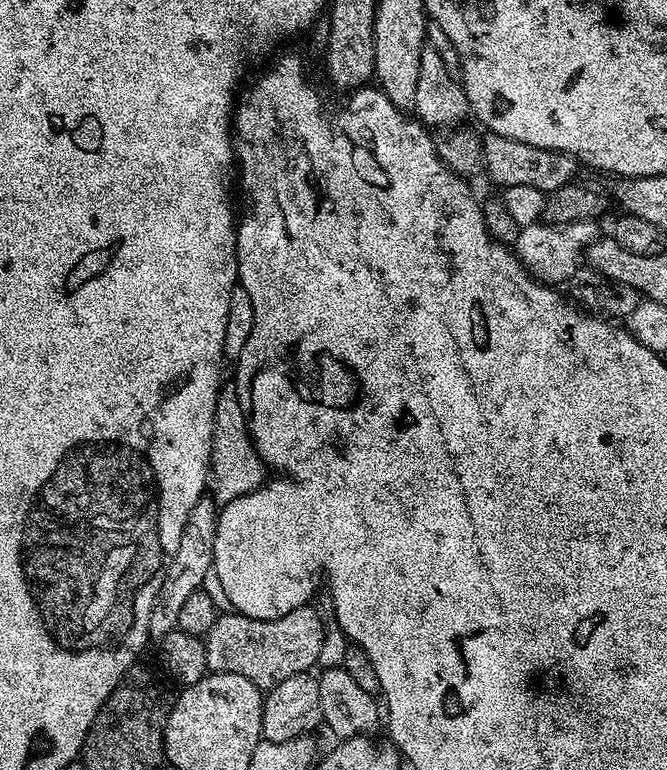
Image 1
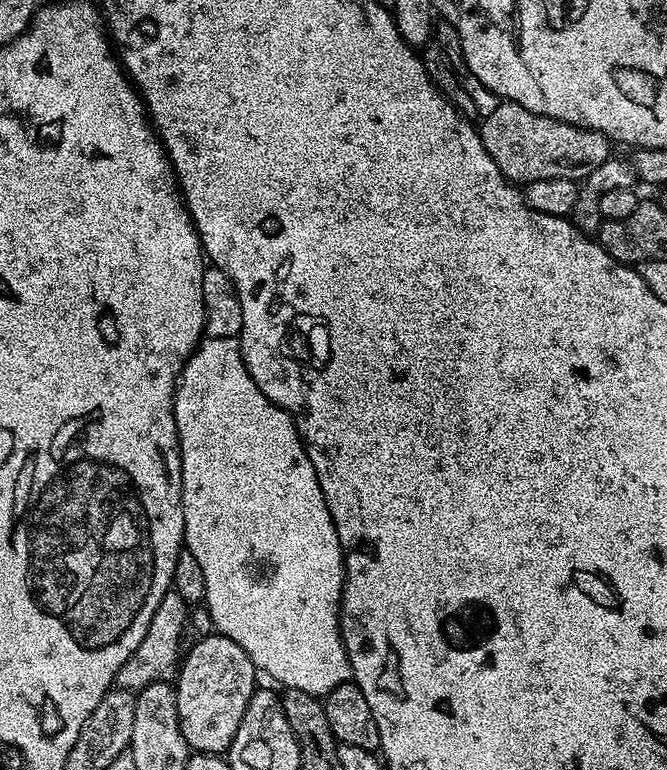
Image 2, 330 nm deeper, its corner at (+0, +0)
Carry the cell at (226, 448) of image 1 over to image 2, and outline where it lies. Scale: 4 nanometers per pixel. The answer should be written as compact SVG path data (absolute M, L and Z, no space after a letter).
M237 337L201 339L184 369L180 379L176 381L176 390L172 398L172 413L176 423L176 441L180 447L180 473L182 474L182 514L184 515L183 547L202 566L202 575L206 578L206 594L204 604L212 619L212 627L219 635L230 638L230 642L238 642L242 650L250 658L257 673L277 680L284 688L306 690L306 694L324 698L339 684L350 680L352 667L344 649L344 640L340 637L340 599L344 593L344 551L332 521L326 498L322 494L322 486L318 482L318 474L310 462L308 452L300 440L296 424L285 408L278 407L250 378L240 353L240 342Z

